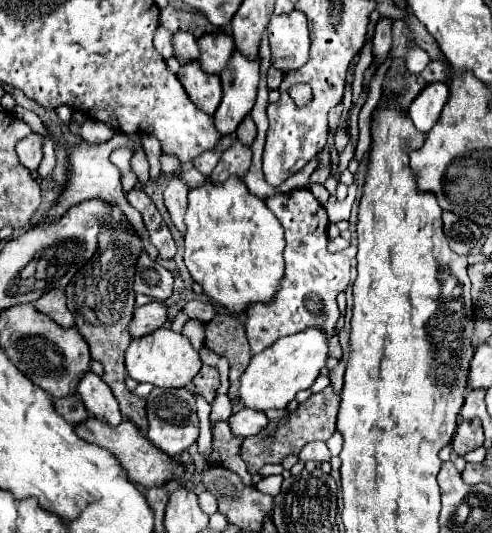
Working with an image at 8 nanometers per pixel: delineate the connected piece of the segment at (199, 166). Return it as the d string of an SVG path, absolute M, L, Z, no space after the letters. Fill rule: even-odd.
M205 151L205 153L201 153L201 155L193 161L193 163L195 163L195 169L197 169L201 175L209 177L211 171L215 169L219 157L221 157L221 151Z

